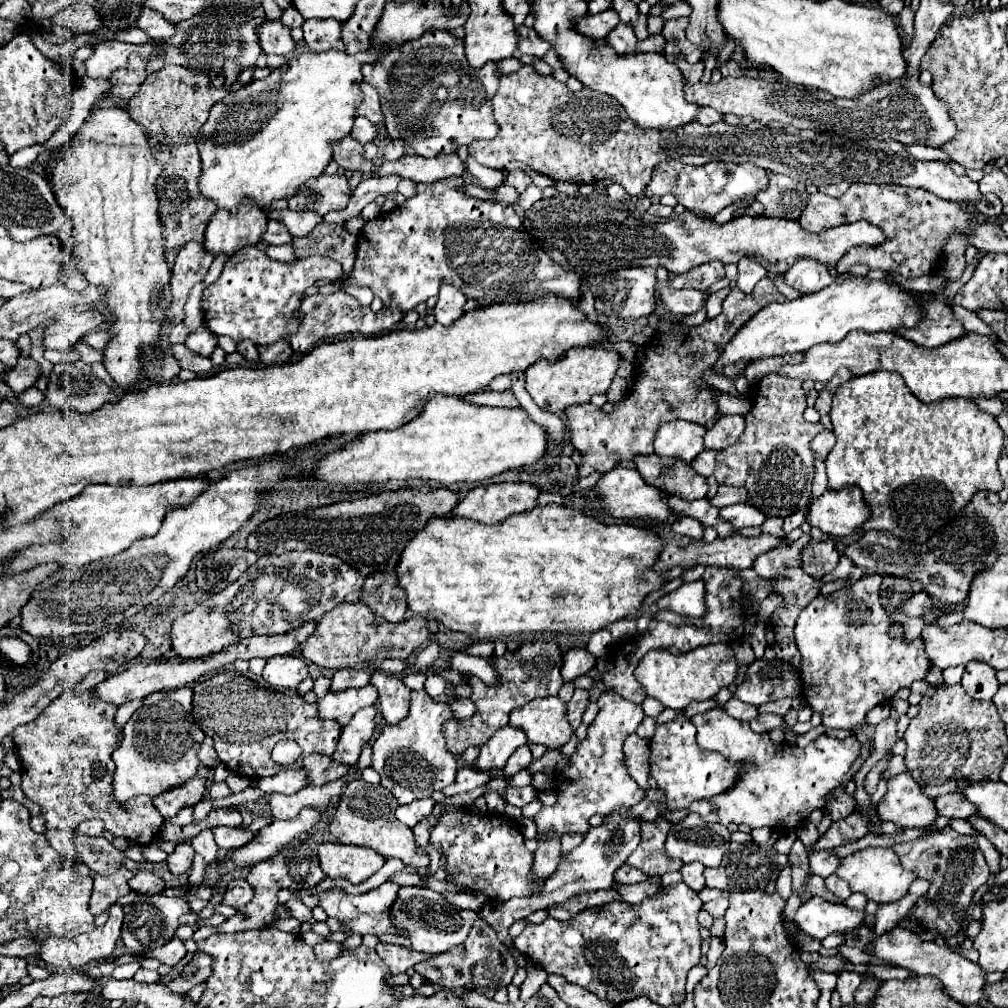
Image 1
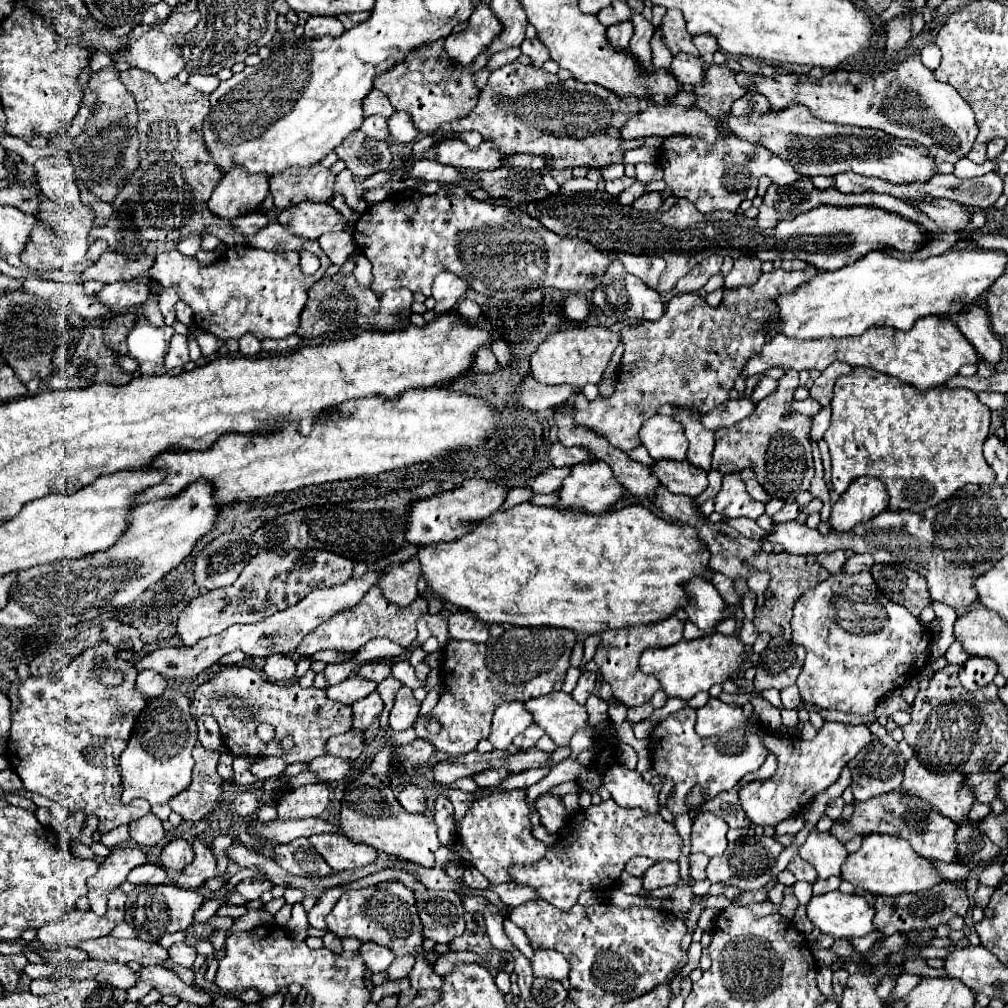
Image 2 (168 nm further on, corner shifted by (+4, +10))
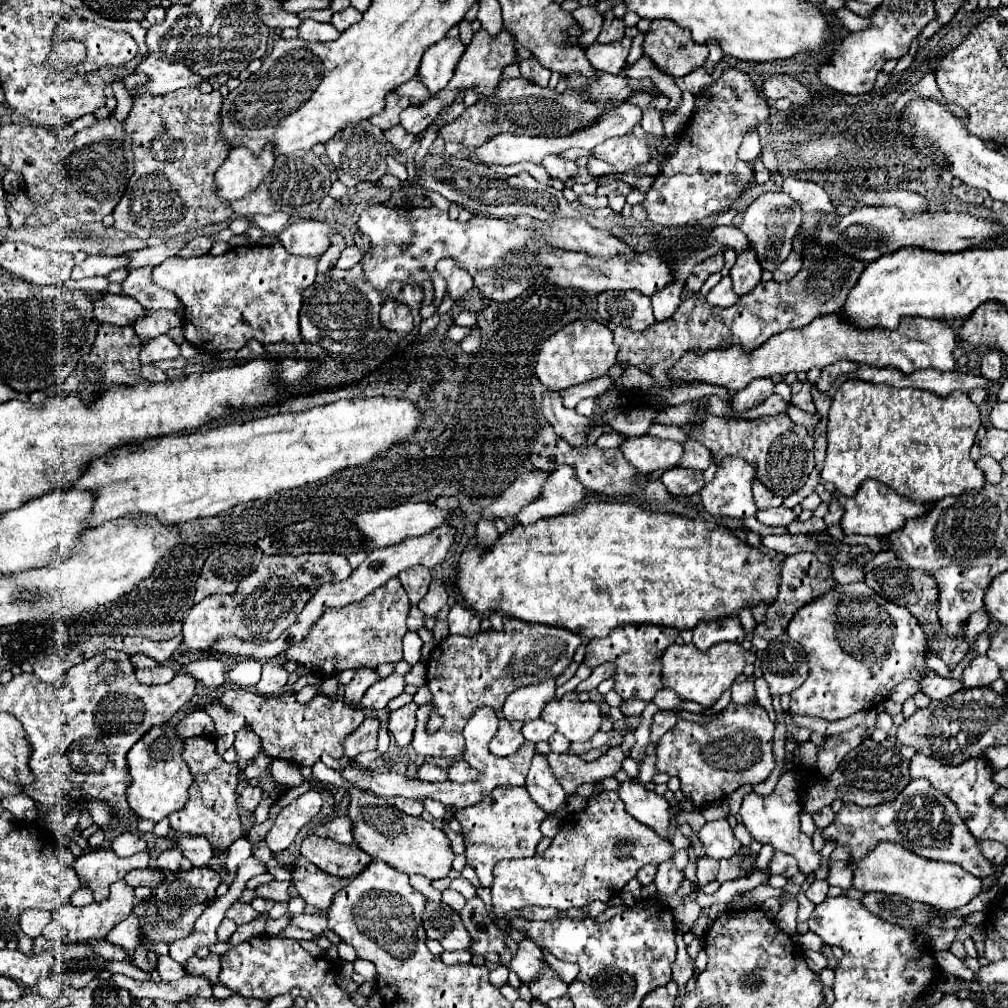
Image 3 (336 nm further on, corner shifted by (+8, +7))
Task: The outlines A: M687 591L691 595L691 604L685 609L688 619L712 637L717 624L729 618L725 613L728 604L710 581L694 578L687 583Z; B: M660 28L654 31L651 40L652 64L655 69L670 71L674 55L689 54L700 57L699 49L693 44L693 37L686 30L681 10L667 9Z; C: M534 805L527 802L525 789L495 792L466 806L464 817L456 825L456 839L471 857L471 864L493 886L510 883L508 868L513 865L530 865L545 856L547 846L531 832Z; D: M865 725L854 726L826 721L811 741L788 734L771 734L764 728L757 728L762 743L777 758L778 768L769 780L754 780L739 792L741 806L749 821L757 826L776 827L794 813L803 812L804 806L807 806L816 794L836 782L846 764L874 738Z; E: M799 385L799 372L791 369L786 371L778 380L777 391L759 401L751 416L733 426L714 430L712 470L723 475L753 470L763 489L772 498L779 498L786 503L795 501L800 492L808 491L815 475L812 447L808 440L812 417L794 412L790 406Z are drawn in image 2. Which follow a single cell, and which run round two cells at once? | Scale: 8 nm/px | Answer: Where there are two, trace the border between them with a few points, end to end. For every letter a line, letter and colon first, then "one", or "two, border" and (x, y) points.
A: one
B: two, border (659, 28), (662, 42), (674, 54)
C: one
D: one
E: one

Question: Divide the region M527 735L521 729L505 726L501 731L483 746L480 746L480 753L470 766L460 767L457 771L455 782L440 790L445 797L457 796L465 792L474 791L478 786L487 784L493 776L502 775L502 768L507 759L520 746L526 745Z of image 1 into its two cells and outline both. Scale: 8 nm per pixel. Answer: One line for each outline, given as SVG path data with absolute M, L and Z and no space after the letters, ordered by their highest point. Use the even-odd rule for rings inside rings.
M507 725L501 731L497 731L487 743L480 746L481 751L477 760L469 767L482 774L502 769L513 752L520 746L526 745L526 742L528 742L527 735L521 729Z
M461 766L460 770L457 771L455 782L440 791L445 795L445 797L457 796L458 794L470 791L473 792L474 789L478 788L478 786L484 786L484 784L487 784L493 776L502 774L502 769L488 774L482 774L482 772L473 771L473 768L469 766Z

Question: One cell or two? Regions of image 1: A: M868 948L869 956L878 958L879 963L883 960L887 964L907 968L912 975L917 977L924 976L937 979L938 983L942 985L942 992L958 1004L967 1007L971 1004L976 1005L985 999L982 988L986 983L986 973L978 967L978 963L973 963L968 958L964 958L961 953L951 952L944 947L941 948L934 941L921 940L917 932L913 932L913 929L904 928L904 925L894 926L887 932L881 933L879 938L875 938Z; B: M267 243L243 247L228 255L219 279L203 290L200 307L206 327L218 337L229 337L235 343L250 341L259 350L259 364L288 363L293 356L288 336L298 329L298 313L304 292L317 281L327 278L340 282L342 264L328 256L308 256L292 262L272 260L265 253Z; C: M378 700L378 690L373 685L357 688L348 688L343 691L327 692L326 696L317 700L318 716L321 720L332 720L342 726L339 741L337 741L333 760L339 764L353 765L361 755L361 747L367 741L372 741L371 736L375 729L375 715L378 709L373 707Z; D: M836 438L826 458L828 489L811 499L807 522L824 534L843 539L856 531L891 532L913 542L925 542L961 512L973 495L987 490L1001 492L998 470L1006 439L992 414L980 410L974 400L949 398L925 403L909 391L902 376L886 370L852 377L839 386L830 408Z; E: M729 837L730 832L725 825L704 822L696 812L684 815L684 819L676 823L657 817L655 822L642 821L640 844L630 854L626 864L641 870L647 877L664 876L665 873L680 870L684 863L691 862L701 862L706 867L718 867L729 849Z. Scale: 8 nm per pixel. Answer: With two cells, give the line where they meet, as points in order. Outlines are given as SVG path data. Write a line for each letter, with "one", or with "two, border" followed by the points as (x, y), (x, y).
A: one
B: two, border (287, 339), (282, 338), (271, 343), (256, 345)
C: two, border (372, 707), (362, 708), (342, 727)
D: two, border (828, 488), (836, 489), (853, 484), (861, 490), (869, 514), (859, 527), (860, 530)
E: two, border (672, 823), (664, 841), (664, 851), (667, 855), (684, 862)

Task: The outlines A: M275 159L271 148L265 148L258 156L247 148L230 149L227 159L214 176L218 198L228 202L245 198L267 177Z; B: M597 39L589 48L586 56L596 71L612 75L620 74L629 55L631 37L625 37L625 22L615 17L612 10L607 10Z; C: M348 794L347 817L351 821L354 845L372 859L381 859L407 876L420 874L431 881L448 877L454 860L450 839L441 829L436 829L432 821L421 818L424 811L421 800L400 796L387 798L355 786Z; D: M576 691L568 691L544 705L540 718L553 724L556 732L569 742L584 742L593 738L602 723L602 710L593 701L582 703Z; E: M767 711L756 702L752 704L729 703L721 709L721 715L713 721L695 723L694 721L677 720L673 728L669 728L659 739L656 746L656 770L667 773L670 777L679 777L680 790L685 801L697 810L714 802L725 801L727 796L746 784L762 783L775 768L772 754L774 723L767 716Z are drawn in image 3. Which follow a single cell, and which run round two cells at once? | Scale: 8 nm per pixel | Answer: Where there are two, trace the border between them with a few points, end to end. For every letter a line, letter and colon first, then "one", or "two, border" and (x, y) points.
A: one
B: two, border (624, 36), (610, 41), (595, 40)
C: two, border (393, 799), (392, 802), (406, 814), (420, 816)
D: one
E: one

